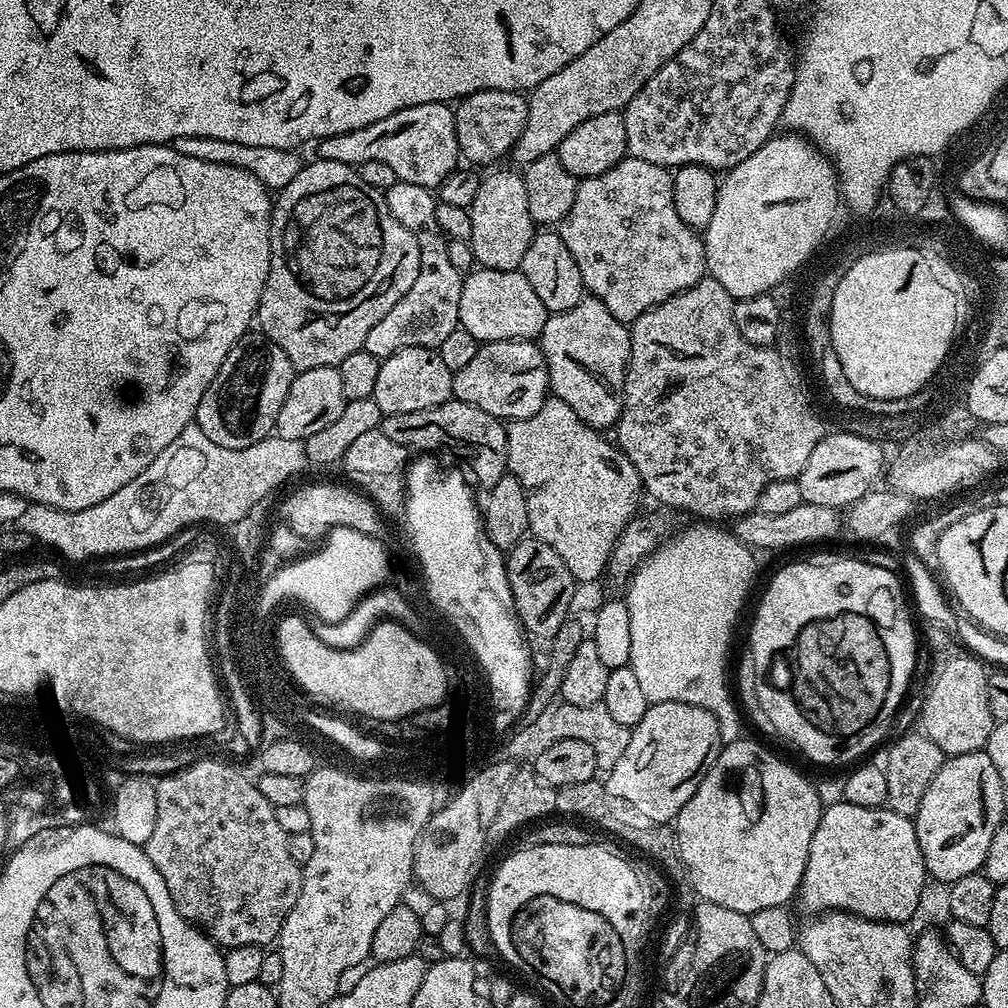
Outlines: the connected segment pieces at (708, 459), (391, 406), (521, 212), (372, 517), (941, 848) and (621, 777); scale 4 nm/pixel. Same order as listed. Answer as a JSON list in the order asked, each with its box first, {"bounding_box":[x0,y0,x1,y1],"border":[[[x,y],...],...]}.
[{"bounding_box":[614,278,823,522],"border":[[[705,278],[632,321],[628,373],[624,376],[624,409],[619,422],[614,426],[615,443],[621,452],[628,455],[630,462],[634,462],[634,470],[638,470],[643,491],[647,495],[649,492],[658,503],[665,504],[668,508],[677,508],[680,512],[690,512],[696,516],[694,518],[704,522],[724,522],[720,520],[728,519],[731,521],[753,511],[762,490],[766,490],[770,482],[794,480],[799,477],[810,454],[814,454],[814,446],[818,446],[818,442],[823,438],[821,424],[817,424],[805,411],[800,397],[792,391],[792,385],[785,379],[783,368],[777,359],[779,353],[774,349],[763,349],[760,345],[746,342],[738,332],[732,313],[733,303],[734,297],[728,293],[726,286],[722,286],[722,282]]]},{"bounding_box":[372,348,454,417],"border":[[[407,348],[383,357],[378,370],[377,385],[372,400],[378,402],[381,417],[394,414],[414,414],[418,410],[430,410],[453,399],[452,378],[454,372],[442,362],[437,349]]]},{"bounding_box":[467,171,538,271],"border":[[[519,171],[492,172],[489,176],[485,175],[468,213],[470,238],[467,242],[471,245],[475,263],[482,268],[517,271],[538,231],[538,226],[530,218],[523,175]]]},{"bounding_box":[279,482,387,540],"border":[[[341,482],[341,484],[308,484],[296,489],[279,505],[283,523],[296,535],[297,539],[310,540],[325,537],[333,528],[350,528],[376,539],[383,539],[387,521],[382,511],[371,497],[359,489]]]},{"bounding_box":[914,751,1006,886],"border":[[[987,751],[948,756],[938,774],[934,774],[934,782],[930,782],[926,794],[922,794],[922,806],[918,806],[918,814],[914,817],[925,873],[931,879],[933,876],[934,879],[941,880],[944,886],[966,878],[967,875],[979,873],[986,862],[986,849],[990,847],[990,838],[994,838],[994,830],[998,830],[998,826],[1005,819],[1004,808],[1006,801],[1002,798],[1002,782]]]},{"bounding_box":[607,702,721,825],"border":[[[686,702],[649,704],[646,714],[642,714],[642,722],[632,729],[626,754],[607,773],[607,790],[645,813],[656,825],[668,824],[690,802],[694,790],[698,790],[702,778],[714,766],[721,747],[720,723],[710,710]]]}]

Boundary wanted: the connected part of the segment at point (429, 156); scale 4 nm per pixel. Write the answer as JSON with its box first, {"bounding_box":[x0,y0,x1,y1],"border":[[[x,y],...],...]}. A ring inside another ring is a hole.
{"bounding_box":[315,102,461,190],"border":[[[444,102],[438,104],[419,104],[418,106],[410,106],[406,110],[398,110],[394,114],[390,114],[390,118],[382,118],[382,122],[374,122],[370,126],[362,126],[358,130],[350,130],[346,134],[328,136],[325,140],[319,141],[319,143],[315,145],[315,148],[315,155],[321,160],[333,160],[334,162],[342,162],[343,164],[351,164],[353,166],[361,164],[362,162],[386,162],[386,166],[393,168],[397,180],[405,180],[414,186],[422,186],[423,188],[431,188],[433,190],[439,189],[443,181],[458,168],[456,160],[459,161],[461,159],[458,138],[456,137],[456,118],[453,109]]]}

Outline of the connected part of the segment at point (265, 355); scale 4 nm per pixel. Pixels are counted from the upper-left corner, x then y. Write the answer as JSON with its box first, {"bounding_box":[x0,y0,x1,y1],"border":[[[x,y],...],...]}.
{"bounding_box":[194,331,293,446],"border":[[[249,331],[230,354],[226,354],[226,362],[222,362],[218,374],[214,374],[214,382],[210,382],[206,394],[202,394],[194,423],[210,442],[218,442],[218,446],[254,446],[254,442],[273,435],[278,410],[282,410],[282,402],[286,402],[286,390],[290,390],[293,375],[290,358],[259,331]]]}

